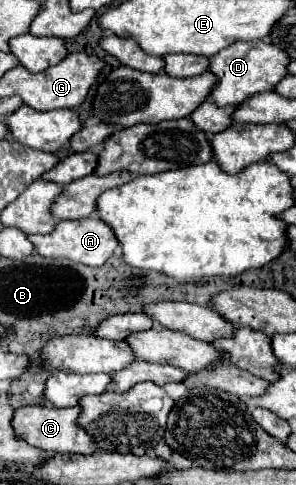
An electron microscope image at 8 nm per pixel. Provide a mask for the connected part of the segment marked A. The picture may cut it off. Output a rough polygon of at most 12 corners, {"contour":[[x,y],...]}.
{"contour":[[97,216],[29,236],[47,258],[103,266],[119,244]]}

